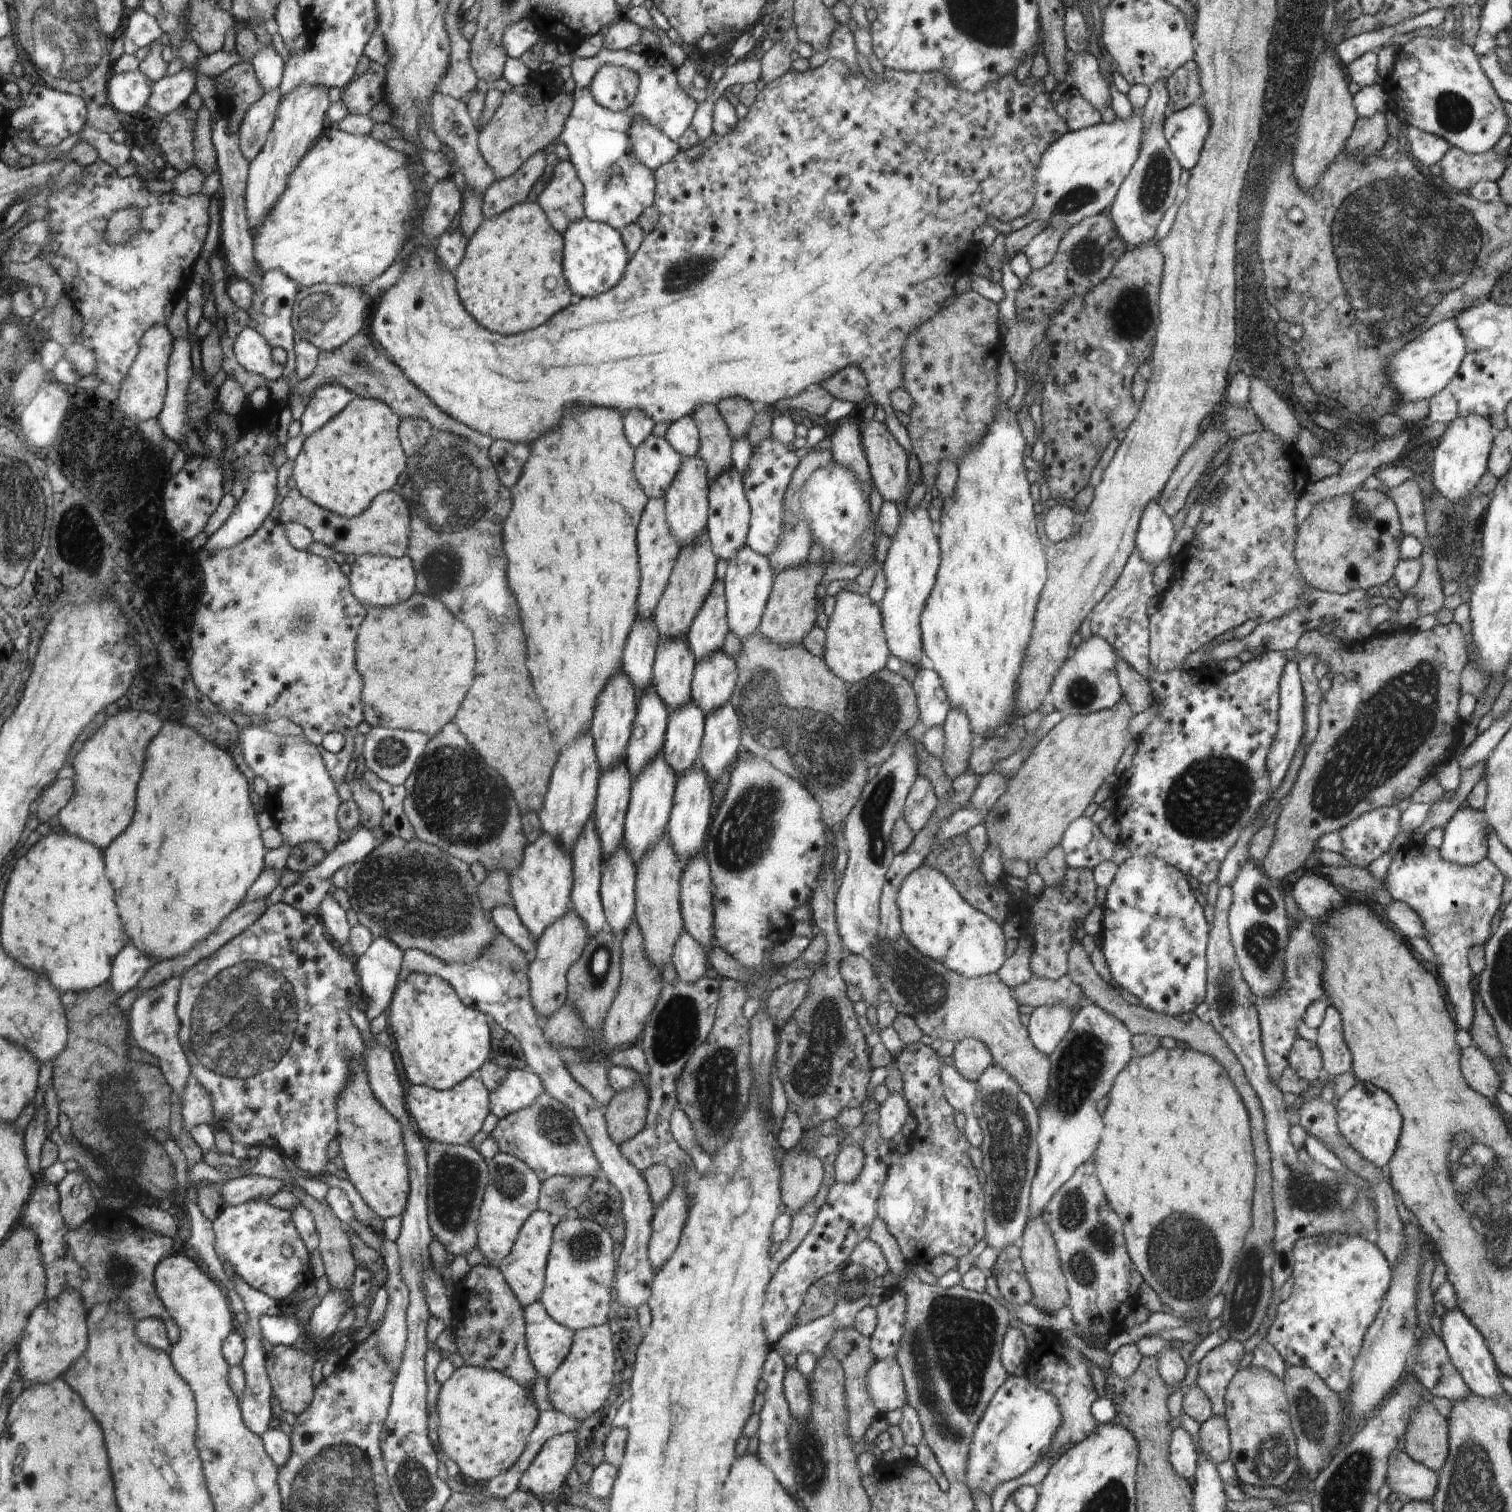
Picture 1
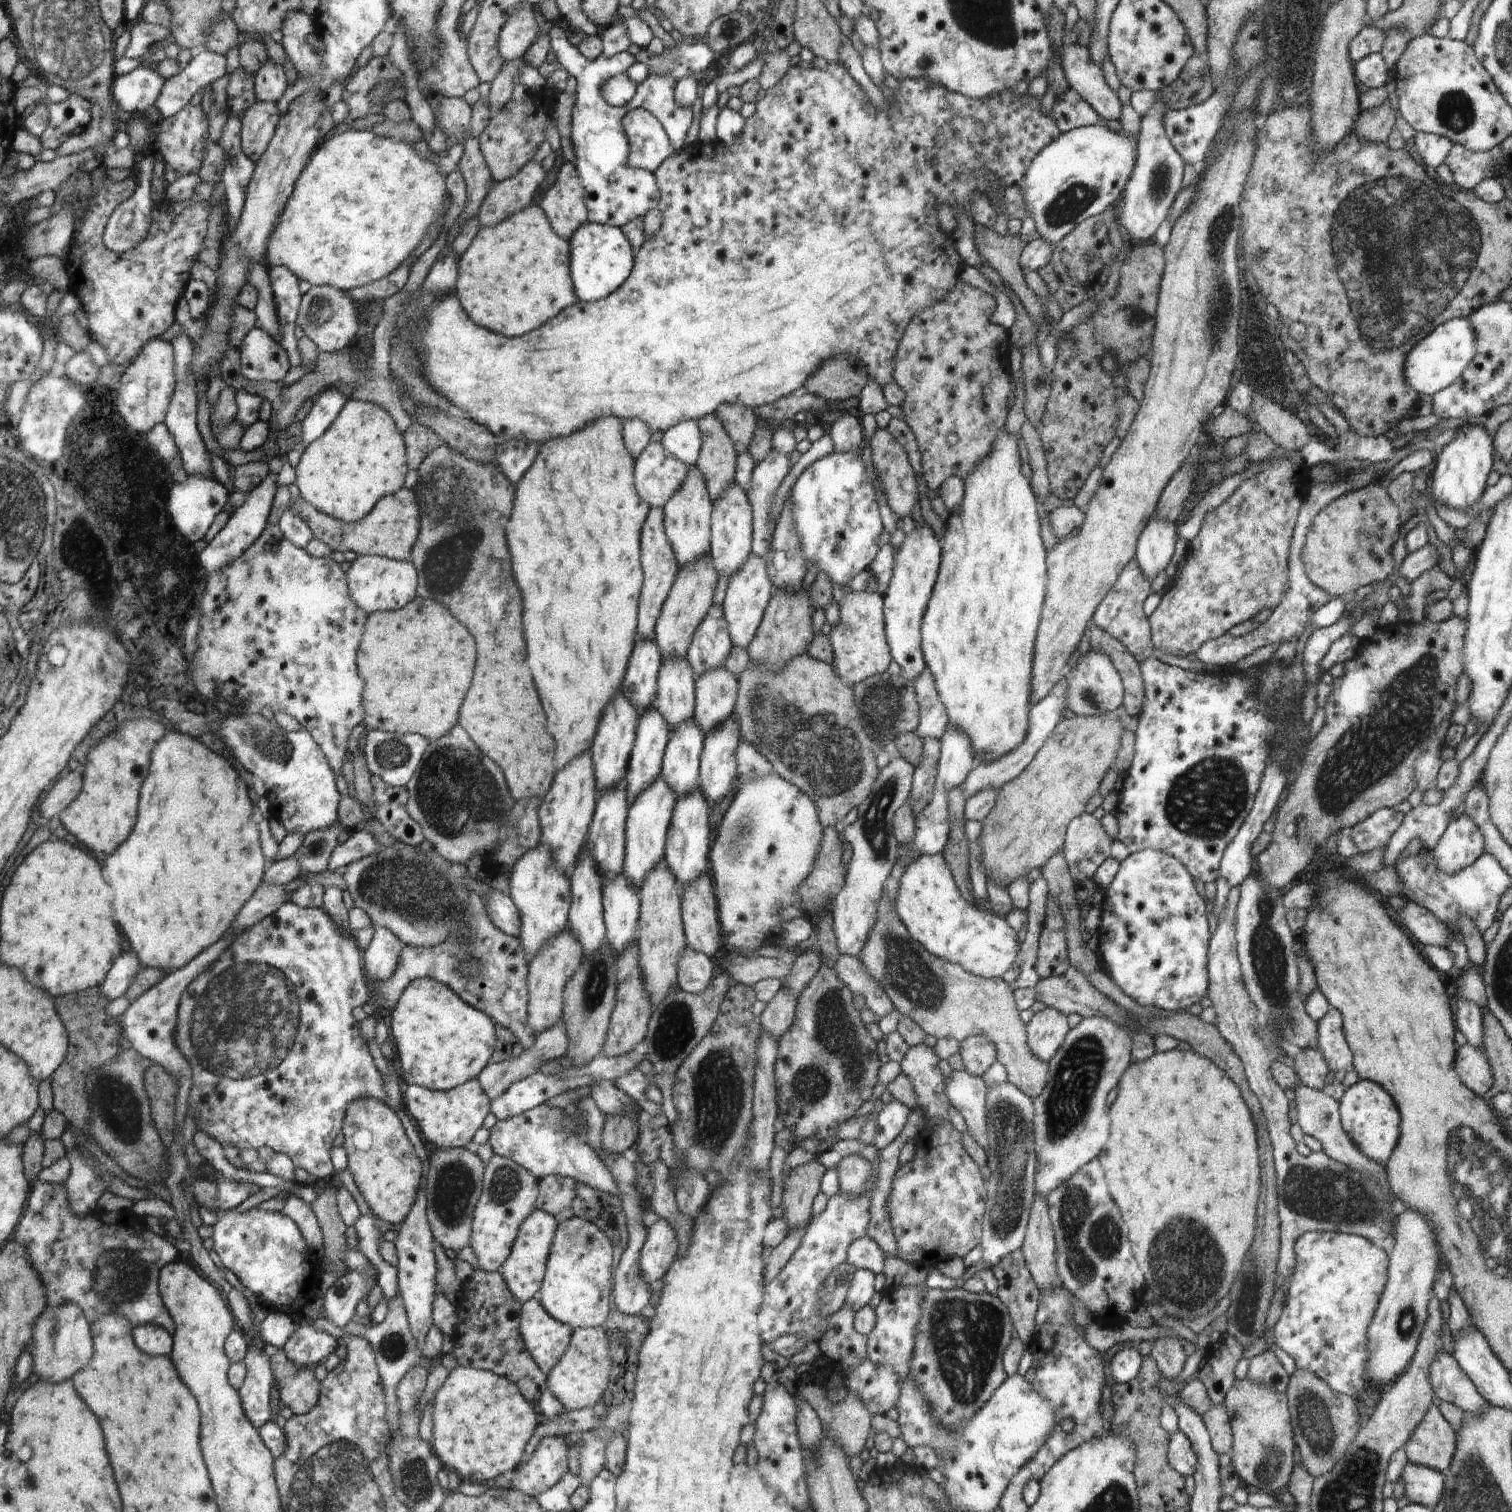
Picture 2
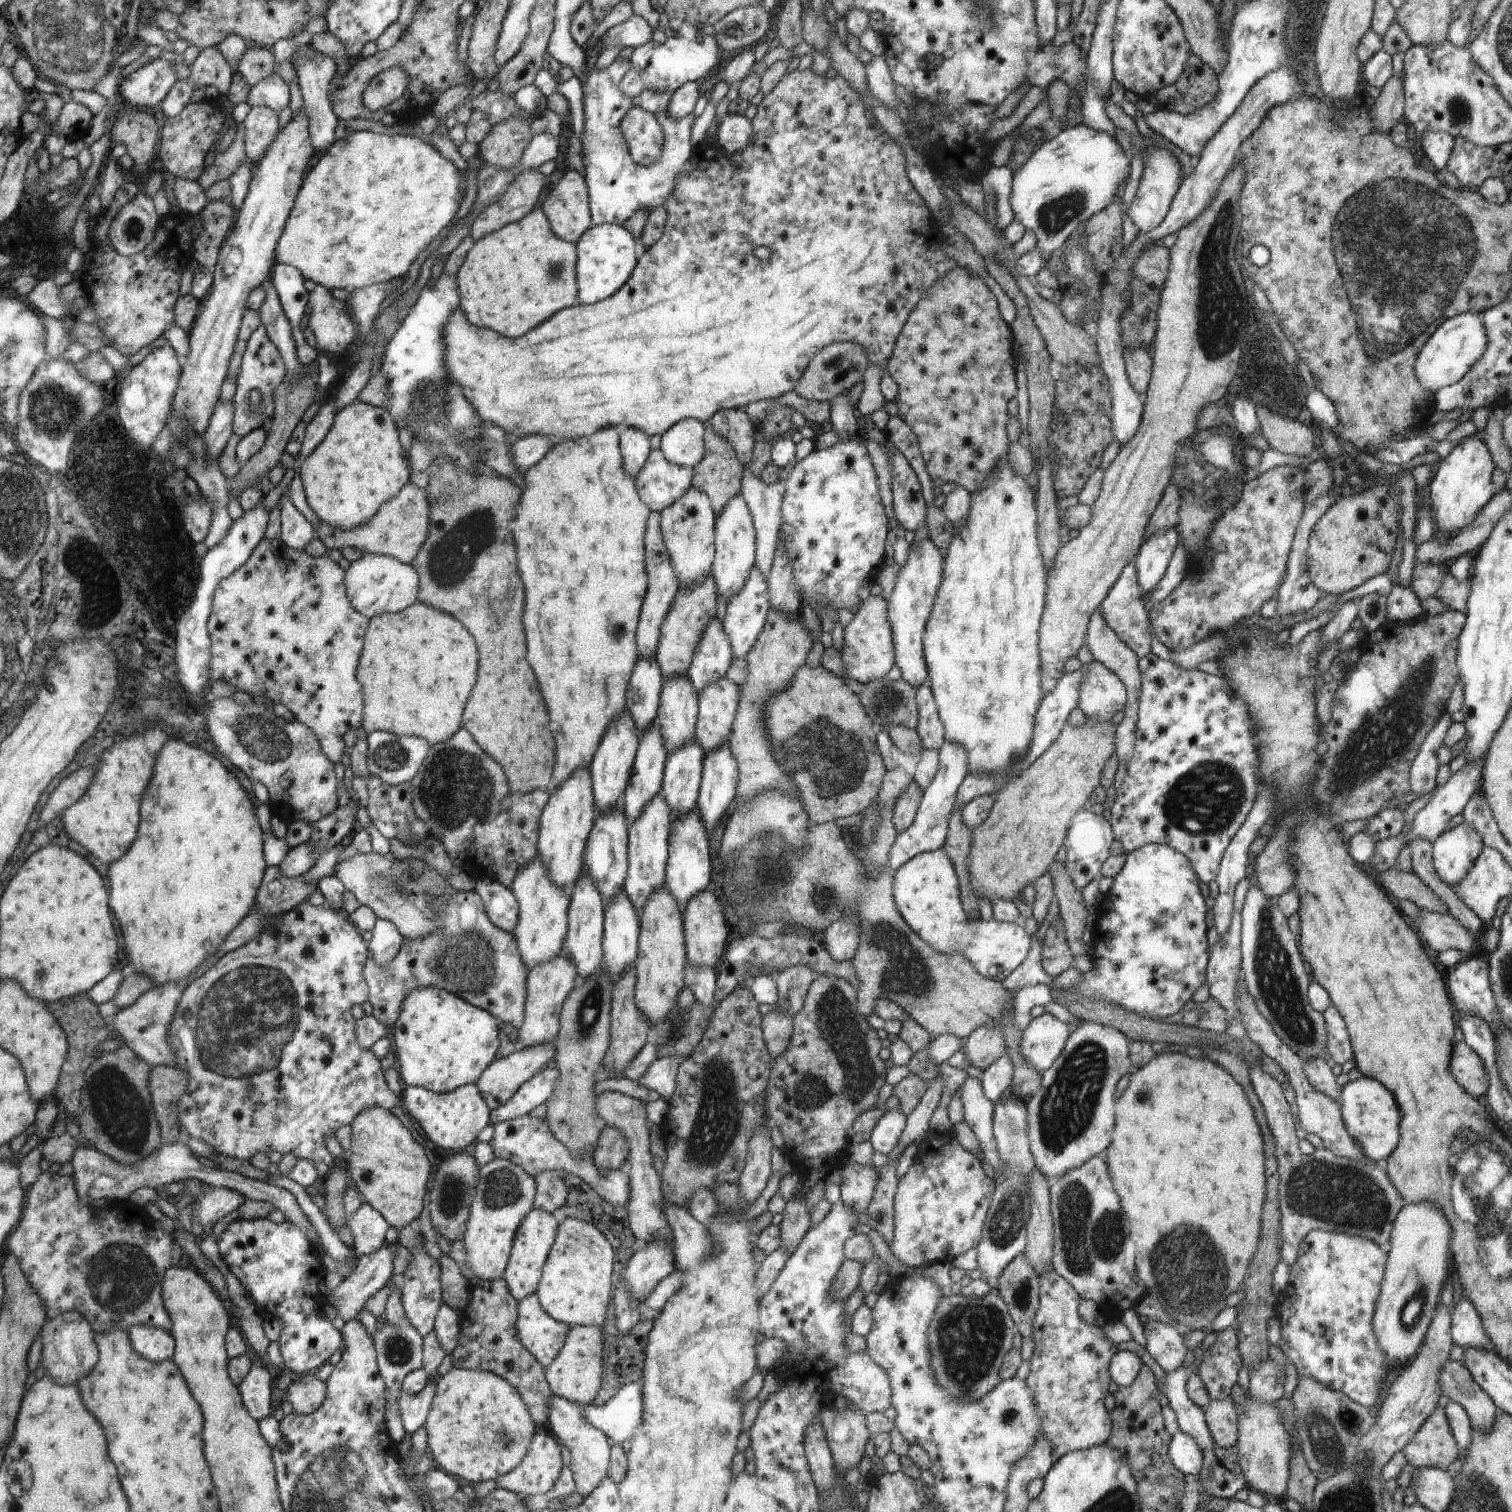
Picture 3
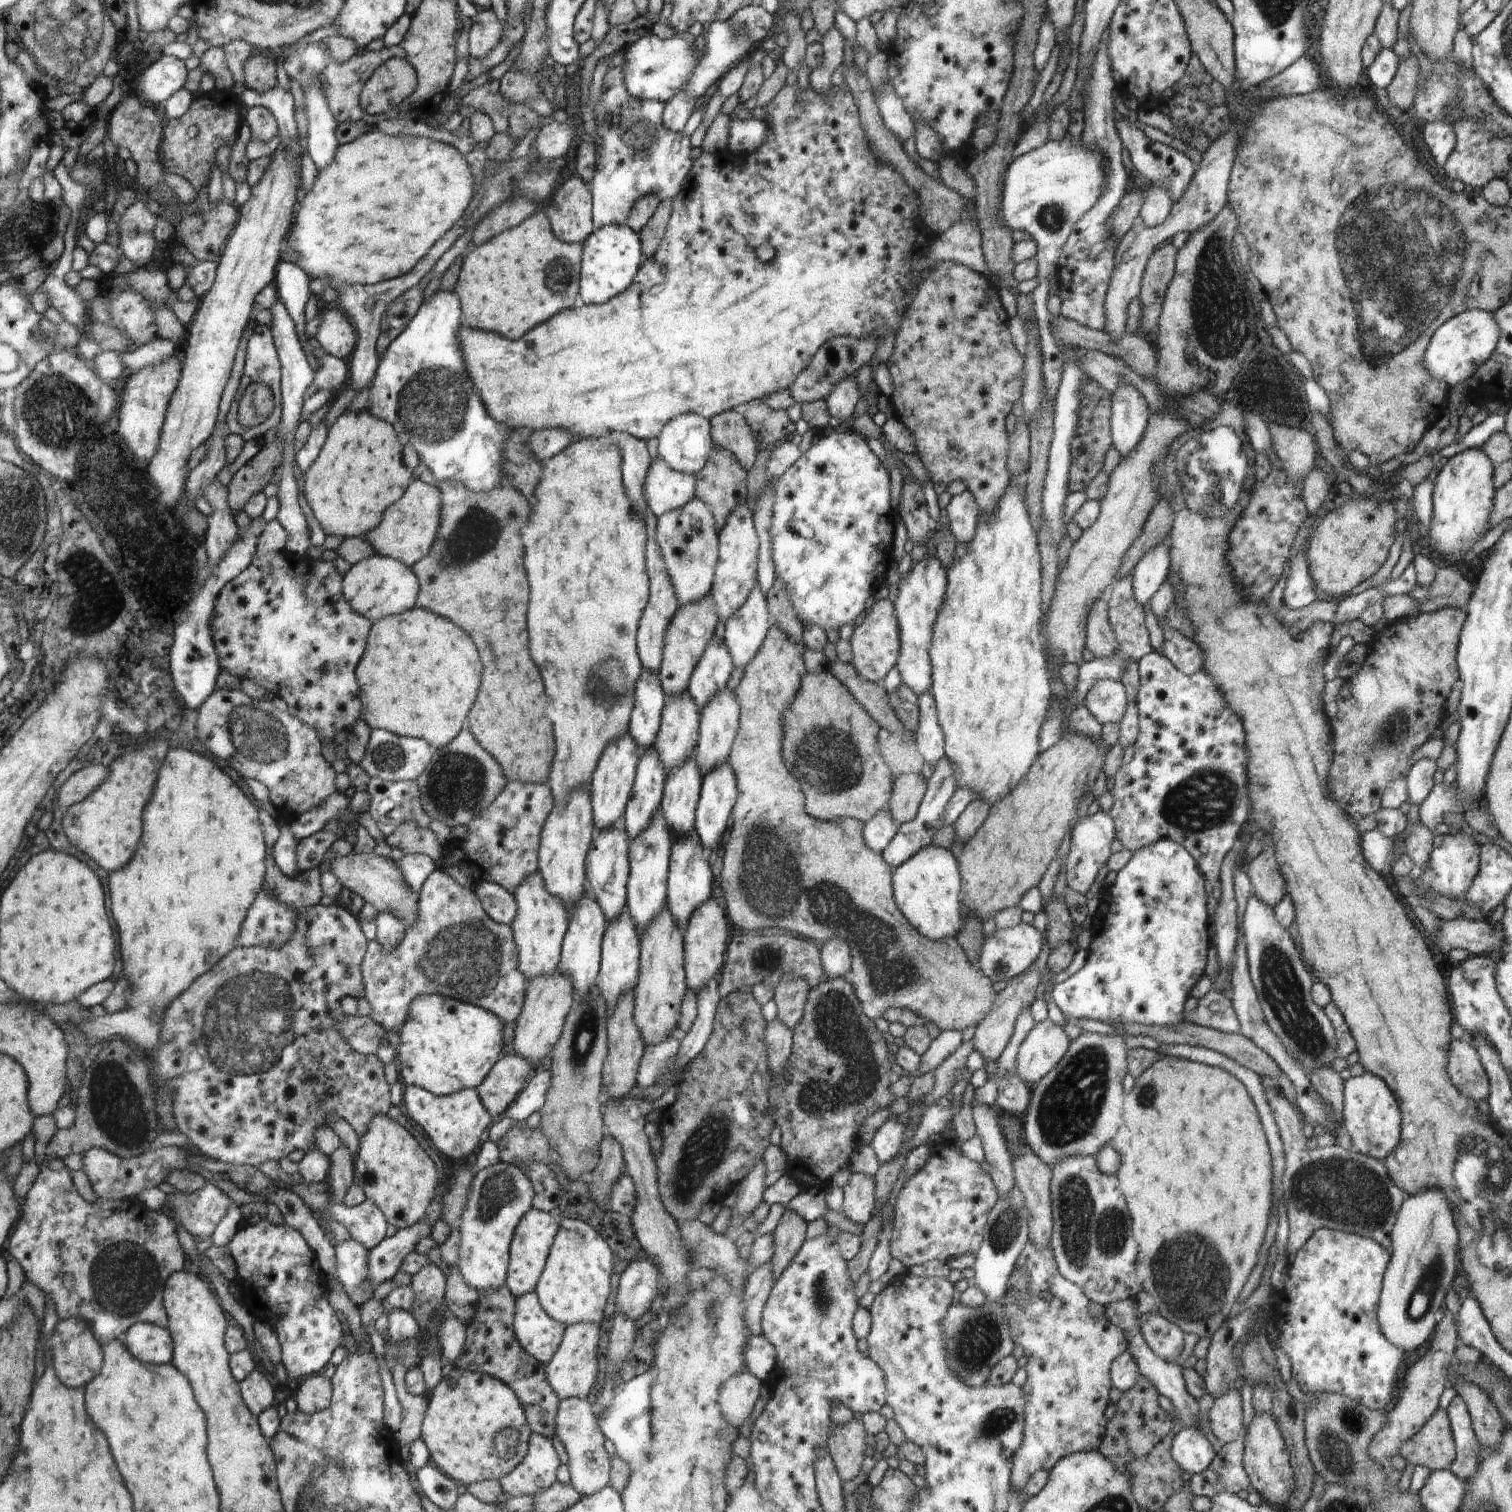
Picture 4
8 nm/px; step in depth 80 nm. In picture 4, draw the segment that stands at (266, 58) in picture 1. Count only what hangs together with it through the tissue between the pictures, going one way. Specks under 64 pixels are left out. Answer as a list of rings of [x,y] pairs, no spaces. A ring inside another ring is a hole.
[[[274,85],[262,92],[244,90],[241,94],[243,104],[250,107],[264,107],[268,109],[276,119],[280,147],[283,151],[298,138],[298,128],[295,122],[294,99],[290,91],[286,91],[281,85]]]

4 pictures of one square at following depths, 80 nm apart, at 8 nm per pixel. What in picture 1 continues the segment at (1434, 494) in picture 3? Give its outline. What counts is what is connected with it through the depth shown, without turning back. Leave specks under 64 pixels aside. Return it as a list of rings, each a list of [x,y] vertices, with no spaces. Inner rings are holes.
[[[1471,414],[1448,423],[1434,450],[1431,464],[1431,482],[1434,488],[1452,503],[1470,496],[1478,481],[1487,473],[1493,438],[1494,429],[1490,426],[1489,417]]]

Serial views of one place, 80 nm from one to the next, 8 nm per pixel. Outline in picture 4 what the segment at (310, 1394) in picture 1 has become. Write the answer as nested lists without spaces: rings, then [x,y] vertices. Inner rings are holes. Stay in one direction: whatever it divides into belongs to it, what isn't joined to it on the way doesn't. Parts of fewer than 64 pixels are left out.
[[[322,1374],[302,1378],[293,1399],[296,1401],[297,1410],[311,1415],[326,1410],[332,1403],[333,1386],[331,1379]]]

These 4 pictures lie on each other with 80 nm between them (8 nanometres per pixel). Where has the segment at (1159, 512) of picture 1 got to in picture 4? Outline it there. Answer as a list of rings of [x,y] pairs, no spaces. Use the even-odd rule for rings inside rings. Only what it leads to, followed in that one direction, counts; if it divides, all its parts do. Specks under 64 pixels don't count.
[[[1166,537],[1155,547],[1146,551],[1135,564],[1133,573],[1133,591],[1137,601],[1143,606],[1149,602],[1157,588],[1168,579],[1171,567],[1171,542]]]

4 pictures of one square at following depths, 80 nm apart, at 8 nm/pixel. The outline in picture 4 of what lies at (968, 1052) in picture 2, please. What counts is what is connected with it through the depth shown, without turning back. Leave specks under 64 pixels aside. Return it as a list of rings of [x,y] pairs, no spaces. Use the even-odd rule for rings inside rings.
[[[1045,945],[1042,948],[1042,954],[1035,960],[1035,963],[1028,968],[1028,972],[1018,975],[1015,979],[1010,979],[1004,990],[1001,990],[996,997],[994,1008],[988,1012],[986,1018],[978,1023],[975,1027],[974,1036],[971,1039],[974,1050],[978,1050],[982,1058],[986,1061],[996,1061],[997,1058],[1005,1051],[1008,1041],[1011,1039],[1014,1023],[1024,1007],[1030,1006],[1036,998],[1036,990],[1040,986],[1039,974],[1048,969],[1047,958],[1049,957],[1050,948]]]

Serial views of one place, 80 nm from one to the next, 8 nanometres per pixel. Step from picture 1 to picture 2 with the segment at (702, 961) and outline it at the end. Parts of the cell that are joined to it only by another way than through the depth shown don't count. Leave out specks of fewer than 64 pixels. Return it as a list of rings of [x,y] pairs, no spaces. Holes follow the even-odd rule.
[[[687,946],[678,960],[678,987],[687,993],[700,994],[707,989],[713,976],[710,957]]]

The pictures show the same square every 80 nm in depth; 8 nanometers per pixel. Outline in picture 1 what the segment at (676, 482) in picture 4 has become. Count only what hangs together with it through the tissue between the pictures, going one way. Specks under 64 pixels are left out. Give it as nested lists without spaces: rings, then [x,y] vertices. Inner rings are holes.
[[[650,433],[635,448],[635,476],[648,498],[664,498],[682,468],[682,456],[666,440]]]

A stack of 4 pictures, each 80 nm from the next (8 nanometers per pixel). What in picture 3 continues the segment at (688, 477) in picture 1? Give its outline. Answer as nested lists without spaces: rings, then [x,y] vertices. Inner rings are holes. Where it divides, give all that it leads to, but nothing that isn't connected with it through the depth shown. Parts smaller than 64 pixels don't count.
[[[692,484],[686,494],[661,512],[661,516],[661,530],[680,585],[685,587],[710,575],[715,557],[716,514],[709,496]]]

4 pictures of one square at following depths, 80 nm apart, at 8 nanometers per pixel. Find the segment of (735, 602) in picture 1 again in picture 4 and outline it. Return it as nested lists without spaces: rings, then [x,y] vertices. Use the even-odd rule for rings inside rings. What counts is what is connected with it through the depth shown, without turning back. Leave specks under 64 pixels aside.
[[[756,588],[752,590],[748,600],[727,620],[723,626],[723,641],[729,650],[731,659],[736,668],[746,668],[752,663],[755,656],[760,652],[770,630],[770,609],[767,607],[767,599],[763,589]]]

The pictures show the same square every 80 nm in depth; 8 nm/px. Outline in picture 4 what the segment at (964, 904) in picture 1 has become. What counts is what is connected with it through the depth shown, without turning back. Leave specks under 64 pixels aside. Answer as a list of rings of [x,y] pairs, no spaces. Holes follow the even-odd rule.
[[[933,844],[928,845],[893,871],[896,904],[916,930],[936,942],[956,938],[963,925],[963,881],[958,860],[952,852]],[[1020,923],[1011,928],[999,929],[991,936],[984,937],[977,956],[978,968],[991,979],[993,983],[1000,980],[1009,981],[1030,968],[1036,959],[1042,954],[1042,948],[1046,945],[1044,933],[1041,933],[1033,925]]]

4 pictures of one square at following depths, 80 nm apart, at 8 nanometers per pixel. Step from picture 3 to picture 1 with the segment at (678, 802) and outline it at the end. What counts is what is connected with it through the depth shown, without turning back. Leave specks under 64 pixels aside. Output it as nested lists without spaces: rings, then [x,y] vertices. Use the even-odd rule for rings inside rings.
[[[693,699],[671,710],[663,752],[678,776],[690,767],[696,767],[704,730],[706,716]]]

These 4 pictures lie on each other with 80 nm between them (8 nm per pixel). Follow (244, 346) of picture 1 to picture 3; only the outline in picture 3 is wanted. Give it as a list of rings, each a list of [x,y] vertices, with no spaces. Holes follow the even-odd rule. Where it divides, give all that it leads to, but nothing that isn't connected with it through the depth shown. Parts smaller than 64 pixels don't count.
[[[260,323],[248,339],[246,350],[242,358],[240,374],[238,380],[236,380],[237,387],[233,400],[236,407],[234,437],[241,439],[255,428],[262,427],[262,423],[266,418],[279,415],[275,410],[273,392],[280,383],[284,382],[286,374],[287,370],[285,369],[285,364],[279,352],[279,348],[268,336],[267,328]],[[252,388],[258,390],[261,394],[260,410],[256,410],[256,412],[251,412],[251,407],[248,403],[249,392]],[[248,414],[250,414],[250,416]]]

